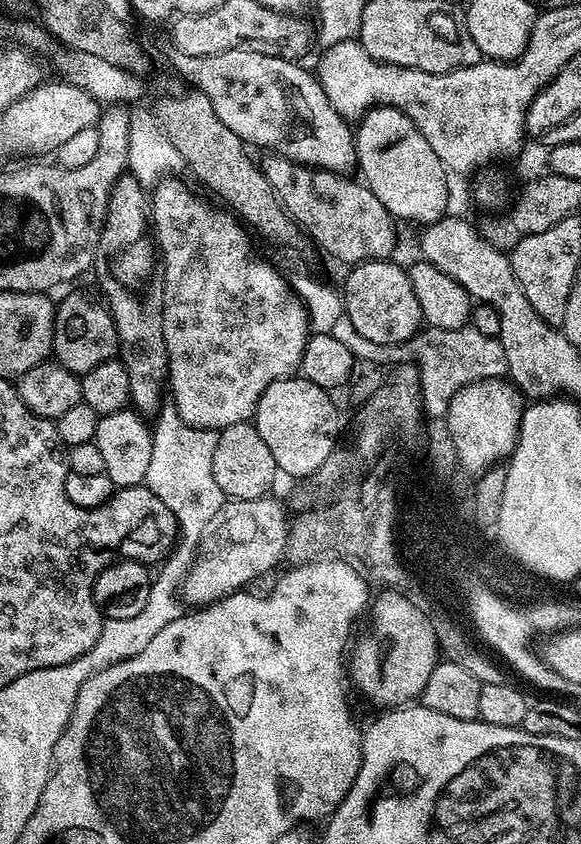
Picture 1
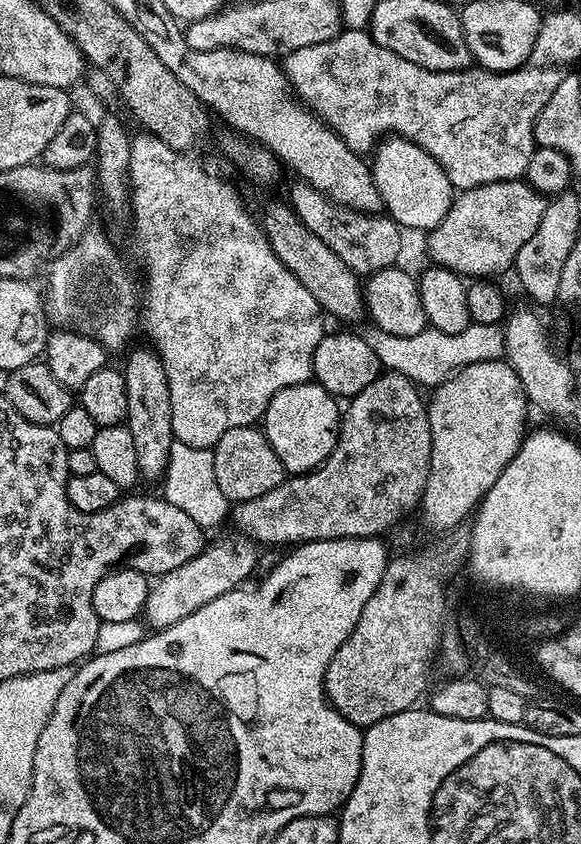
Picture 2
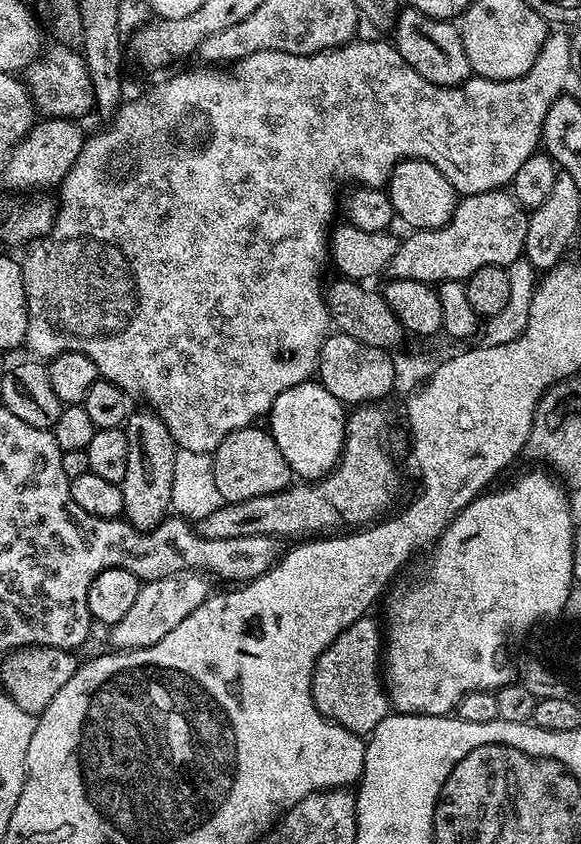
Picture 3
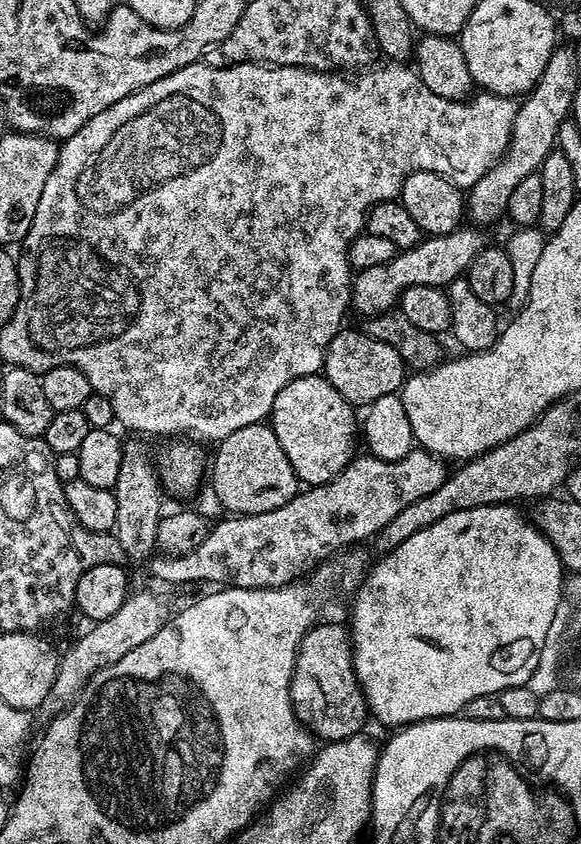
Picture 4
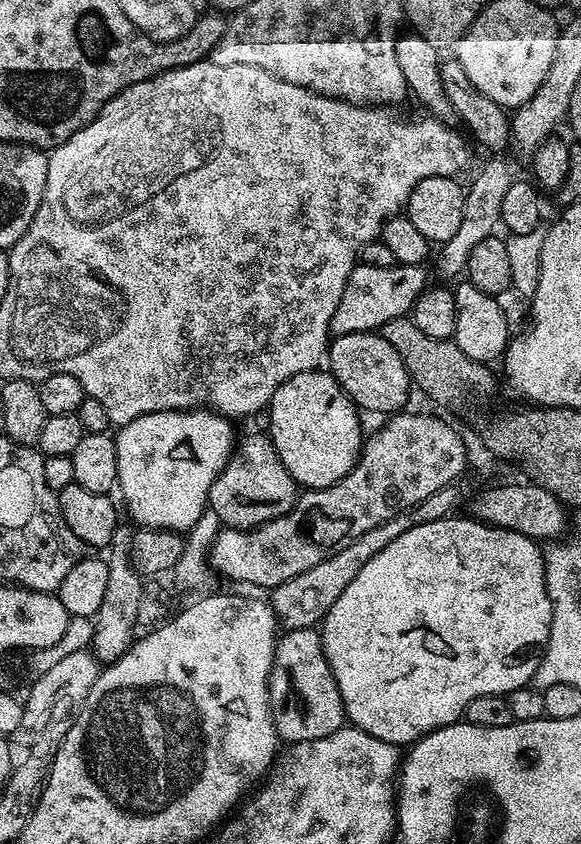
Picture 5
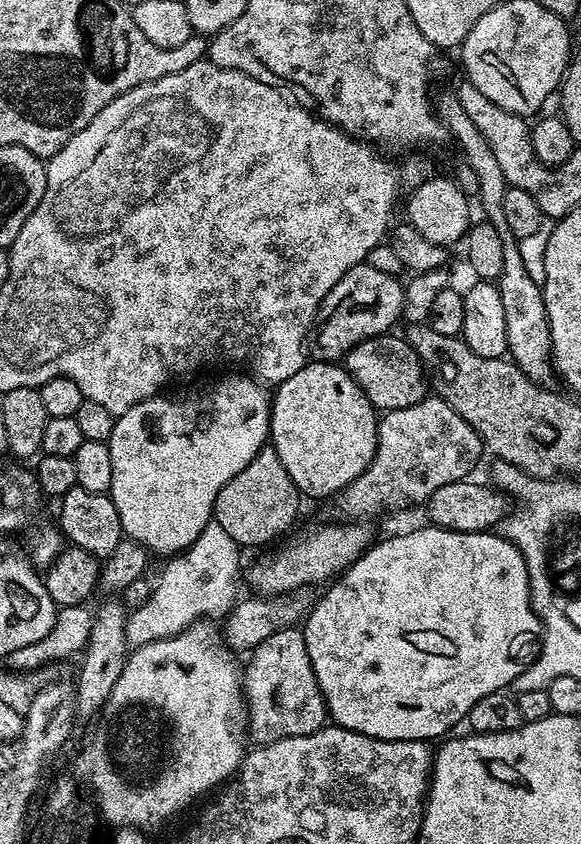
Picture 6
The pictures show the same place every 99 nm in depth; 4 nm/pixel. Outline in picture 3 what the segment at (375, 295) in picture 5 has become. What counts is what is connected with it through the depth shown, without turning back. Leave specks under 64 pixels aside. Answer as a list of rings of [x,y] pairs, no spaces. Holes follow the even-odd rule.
[[[497,190],[463,197],[457,203],[451,220],[442,228],[421,228],[409,231],[398,246],[398,254],[390,258],[387,275],[393,280],[417,280],[423,284],[439,286],[443,280],[467,282],[474,270],[482,270],[482,266],[498,266],[507,268],[515,260],[524,255],[526,230],[529,213],[515,200],[511,191]]]

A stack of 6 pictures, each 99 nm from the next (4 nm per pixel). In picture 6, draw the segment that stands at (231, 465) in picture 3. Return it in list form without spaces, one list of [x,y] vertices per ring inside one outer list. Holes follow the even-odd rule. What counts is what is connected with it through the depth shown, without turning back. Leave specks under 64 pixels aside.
[[[265,446],[258,454],[254,454],[250,466],[246,466],[246,470],[242,470],[242,474],[234,474],[234,478],[230,478],[230,482],[226,482],[226,486],[222,486],[212,507],[212,515],[214,522],[218,526],[222,526],[222,530],[226,530],[226,534],[230,534],[230,538],[234,538],[236,544],[245,549],[256,548],[259,544],[268,544],[271,540],[279,541],[281,539],[279,536],[295,522],[296,515],[300,512],[300,500],[302,501],[302,494],[294,486],[290,474],[286,474],[286,466],[282,466],[276,449]]]

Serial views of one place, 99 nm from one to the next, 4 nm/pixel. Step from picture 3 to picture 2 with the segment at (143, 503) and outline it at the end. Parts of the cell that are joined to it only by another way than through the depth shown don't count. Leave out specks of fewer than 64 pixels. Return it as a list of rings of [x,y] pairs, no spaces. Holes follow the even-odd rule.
[[[151,347],[136,348],[122,363],[126,378],[126,426],[134,437],[138,450],[138,470],[146,481],[159,481],[163,477],[170,450],[174,443],[172,411],[170,410],[170,382],[160,361],[160,355]]]

